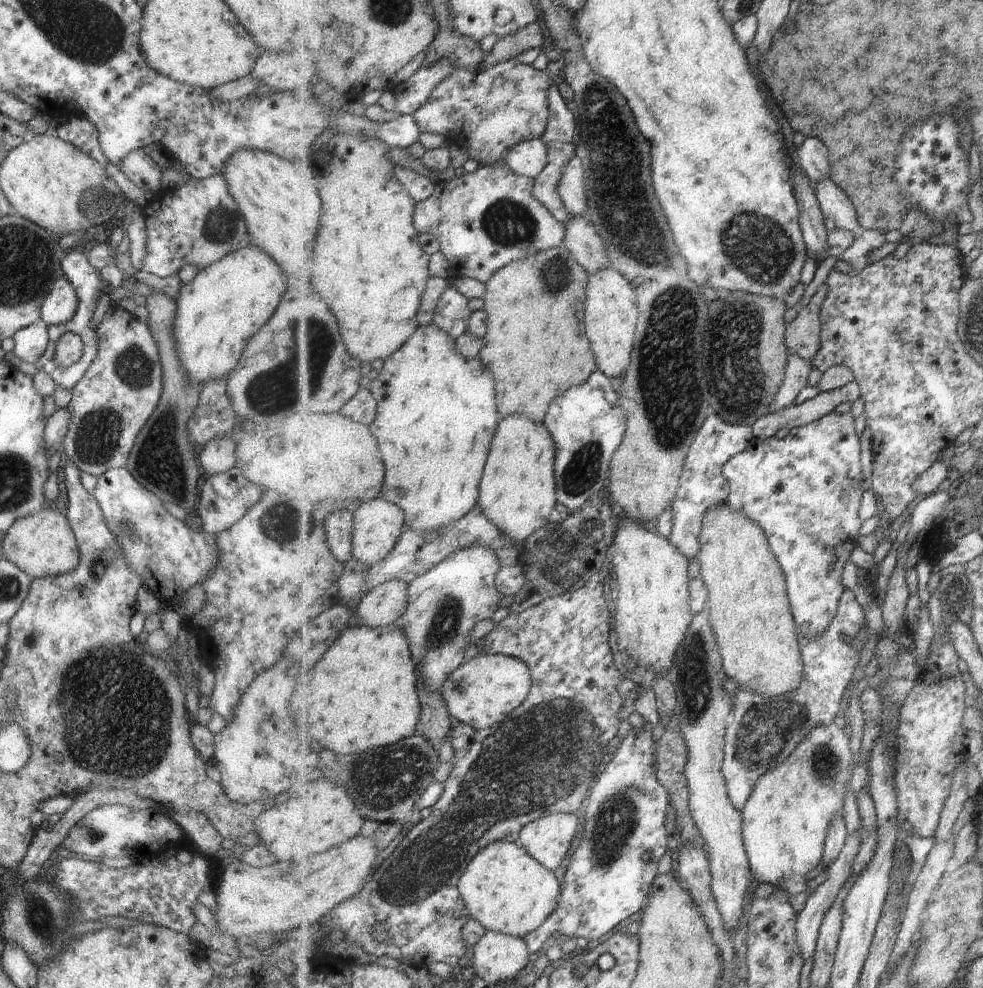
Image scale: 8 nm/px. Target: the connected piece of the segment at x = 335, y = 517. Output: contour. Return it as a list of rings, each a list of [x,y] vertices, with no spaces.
[[[341,510],[329,515],[325,519],[325,528],[328,533],[328,545],[343,564],[354,559],[353,531],[354,513],[349,510]]]

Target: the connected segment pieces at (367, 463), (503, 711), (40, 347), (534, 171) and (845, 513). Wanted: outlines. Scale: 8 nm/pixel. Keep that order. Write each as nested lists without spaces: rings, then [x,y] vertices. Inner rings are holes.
[[[343,413],[291,414],[291,416],[285,416],[284,419],[274,420],[263,424],[256,424],[253,429],[244,430],[242,438],[240,438],[236,443],[235,456],[235,466],[241,469],[244,476],[249,478],[249,481],[259,485],[263,488],[263,490],[273,488],[275,492],[285,495],[290,499],[302,501],[310,500],[313,504],[323,502],[324,500],[327,500],[327,498],[339,499],[342,502],[347,499],[358,499],[359,497],[361,497],[364,502],[367,502],[369,499],[377,498],[377,496],[379,496],[382,492],[386,473],[380,444],[378,443],[376,436],[373,436],[373,433],[367,425],[357,422],[356,420],[345,416]]]
[[[480,653],[449,676],[441,693],[455,723],[483,730],[500,727],[528,699],[532,686],[532,672],[525,661],[509,655]]]
[[[39,318],[16,330],[12,336],[12,353],[23,362],[34,363],[45,350],[48,341],[47,327],[48,325]]]
[[[543,139],[518,144],[504,158],[518,175],[536,179],[548,166],[548,145]]]
[[[832,412],[811,424],[804,427],[795,427],[784,438],[770,438],[763,440],[762,438],[755,437],[749,443],[749,446],[740,453],[737,453],[727,464],[725,464],[723,472],[725,478],[729,481],[730,491],[729,498],[727,500],[731,510],[745,513],[749,519],[755,521],[768,536],[770,547],[773,554],[780,561],[780,565],[784,569],[785,578],[788,584],[788,595],[790,598],[790,604],[792,605],[792,613],[796,620],[796,631],[799,635],[803,635],[805,638],[817,641],[820,639],[830,627],[833,619],[838,614],[838,608],[840,602],[843,600],[845,587],[843,587],[843,570],[845,570],[845,564],[849,562],[849,556],[851,552],[857,548],[859,544],[859,536],[861,536],[861,526],[863,526],[863,519],[859,514],[862,507],[862,498],[864,490],[861,490],[861,482],[863,482],[863,476],[861,476],[861,440],[856,432],[856,418],[853,418],[850,413],[835,414]]]

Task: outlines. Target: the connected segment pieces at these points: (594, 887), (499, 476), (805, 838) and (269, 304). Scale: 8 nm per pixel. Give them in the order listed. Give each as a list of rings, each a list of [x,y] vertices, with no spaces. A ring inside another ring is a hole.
[[[649,722],[644,726],[633,728],[622,740],[614,758],[605,766],[601,778],[597,780],[589,796],[583,834],[568,864],[556,911],[552,912],[535,932],[529,933],[524,938],[531,953],[539,952],[547,940],[554,938],[553,934],[557,931],[563,939],[599,940],[645,906],[645,898],[658,876],[659,860],[667,854],[669,846],[667,808],[670,804],[670,794],[656,777],[657,769],[653,768],[653,764],[656,764],[658,744],[653,740],[653,728]],[[645,852],[650,853],[648,861],[641,860]]]
[[[509,416],[492,440],[480,499],[485,514],[512,539],[527,540],[539,528],[549,524],[549,516],[557,506],[556,440],[544,421],[533,422],[527,416]]]
[[[835,723],[832,725],[817,725],[813,732],[797,747],[797,750],[780,766],[765,773],[756,784],[753,794],[749,797],[748,803],[742,810],[744,816],[744,837],[745,848],[748,852],[750,867],[753,869],[753,876],[756,883],[765,882],[772,884],[775,888],[781,888],[789,894],[801,894],[801,892],[809,892],[807,890],[807,876],[811,870],[815,870],[819,866],[819,862],[824,859],[825,841],[828,839],[829,829],[832,827],[833,820],[843,814],[845,808],[845,798],[847,792],[851,789],[849,782],[853,778],[853,767],[856,758],[851,746],[851,739],[843,729]]]
[[[242,246],[199,269],[187,284],[180,284],[172,331],[178,363],[190,383],[201,387],[205,381],[233,370],[245,341],[265,324],[281,294],[292,283],[285,276],[285,272],[281,272],[265,252],[259,252],[257,246]]]

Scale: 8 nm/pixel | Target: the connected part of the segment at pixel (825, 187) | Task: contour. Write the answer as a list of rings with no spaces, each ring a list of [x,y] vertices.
[[[827,178],[816,186],[822,211],[824,212],[828,232],[845,229],[859,233],[863,230],[858,219],[858,212],[849,195]]]

